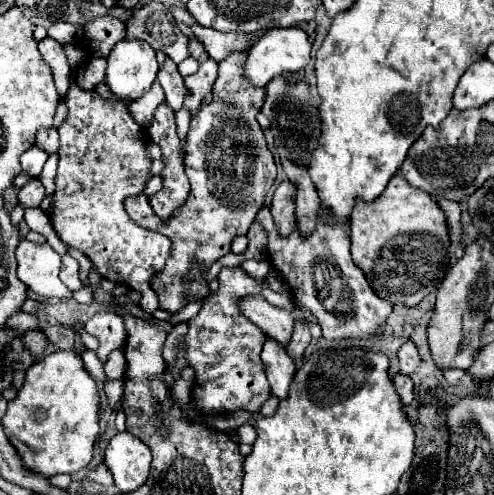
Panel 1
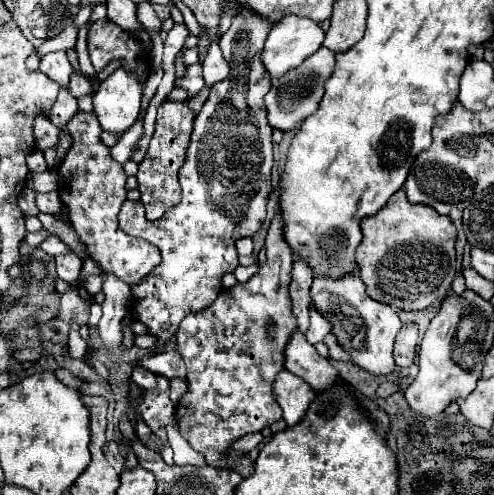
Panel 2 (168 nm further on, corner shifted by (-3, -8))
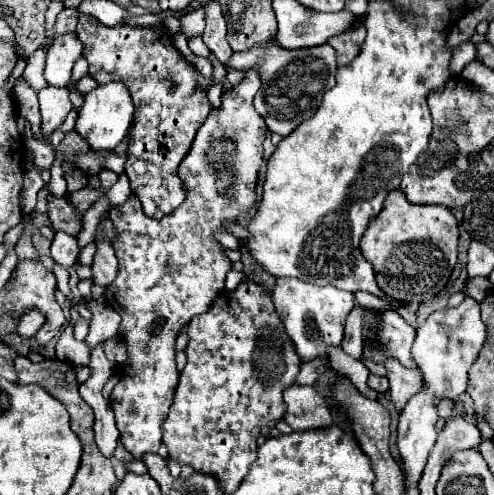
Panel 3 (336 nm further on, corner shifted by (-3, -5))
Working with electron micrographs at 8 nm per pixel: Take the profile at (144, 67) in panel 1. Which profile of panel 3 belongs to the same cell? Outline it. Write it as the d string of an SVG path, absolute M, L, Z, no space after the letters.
M119 81L99 85L91 93L85 95L85 103L77 113L73 131L85 137L85 141L89 143L93 151L113 151L127 137L127 129L131 127L133 109L135 107L133 107L131 95L127 93L127 87L123 87Z

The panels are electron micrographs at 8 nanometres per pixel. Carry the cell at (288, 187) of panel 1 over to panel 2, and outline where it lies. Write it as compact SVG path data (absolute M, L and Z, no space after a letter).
M281 210L269 226L267 264L245 284L221 290L217 300L183 320L175 340L177 352L187 366L187 394L179 400L175 418L181 434L199 450L209 466L225 466L251 476L253 464L243 458L237 464L225 458L229 444L249 432L261 432L281 418L281 408L273 396L273 380L283 370L283 348L295 330L287 284L293 270L293 254L283 236Z

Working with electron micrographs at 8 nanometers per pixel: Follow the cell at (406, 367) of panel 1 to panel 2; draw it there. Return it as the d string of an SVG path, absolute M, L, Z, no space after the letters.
M403 324L401 332L395 340L395 362L401 368L407 368L415 364L417 358L417 326L415 324Z

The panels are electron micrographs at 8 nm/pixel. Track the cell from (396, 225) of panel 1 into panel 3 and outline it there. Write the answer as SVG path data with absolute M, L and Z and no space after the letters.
M401 189L387 195L383 209L361 237L361 253L371 261L379 287L411 305L433 299L447 285L457 263L459 227L443 205L411 205Z

